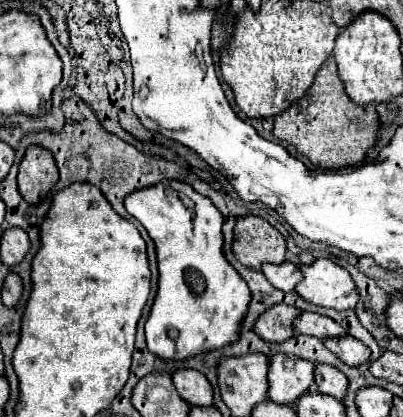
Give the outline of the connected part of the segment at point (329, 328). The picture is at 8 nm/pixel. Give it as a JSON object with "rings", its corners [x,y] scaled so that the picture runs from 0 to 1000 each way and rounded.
{"rings":[[[752,748],[742,758],[742,767],[732,772],[732,791],[762,806],[782,806],[782,811],[846,811],[861,806],[856,787],[846,777],[836,777],[826,763],[816,758],[797,758],[797,753],[772,753],[772,748]]]}

